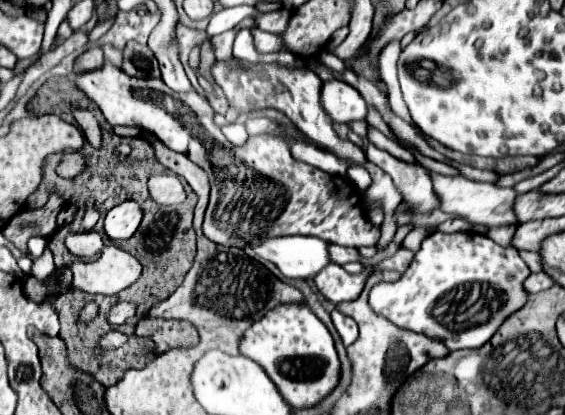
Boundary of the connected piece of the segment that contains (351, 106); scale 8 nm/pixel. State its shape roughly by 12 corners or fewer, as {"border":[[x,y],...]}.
{"border":[[338,79],[322,83],[320,105],[336,123],[366,119],[366,101]]}

